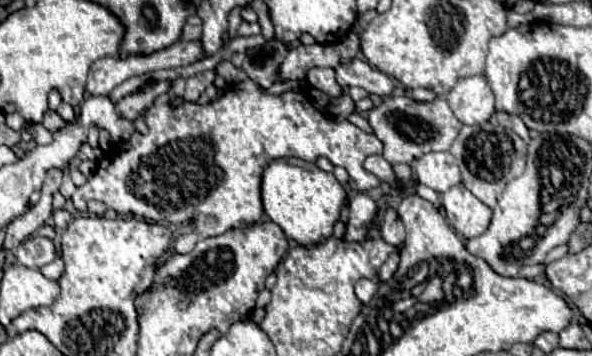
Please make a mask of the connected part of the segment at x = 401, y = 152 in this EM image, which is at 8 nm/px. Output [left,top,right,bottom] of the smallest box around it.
[368,96,462,164]

